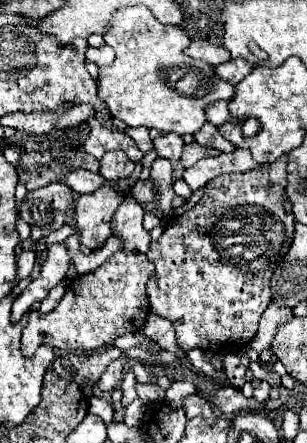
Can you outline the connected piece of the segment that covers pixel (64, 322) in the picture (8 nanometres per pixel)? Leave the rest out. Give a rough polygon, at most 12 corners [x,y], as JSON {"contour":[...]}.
{"contour":[[143,207],[112,220],[125,243],[77,275],[51,313],[29,313],[21,353],[111,347],[149,313],[155,265]]}

